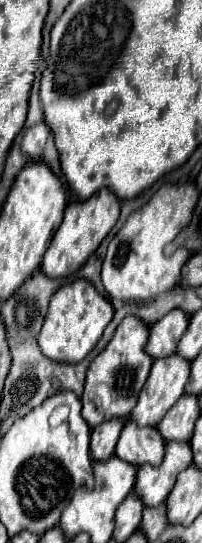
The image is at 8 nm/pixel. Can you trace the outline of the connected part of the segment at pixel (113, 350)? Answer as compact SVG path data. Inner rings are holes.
M126 316L122 324L116 328L108 346L92 360L86 372L86 386L82 394L82 416L88 426L98 426L102 420L110 418L128 418L130 410L138 402L138 394L148 378L152 358L144 352L148 340L148 326L136 316ZM110 396L110 398L108 398Z

